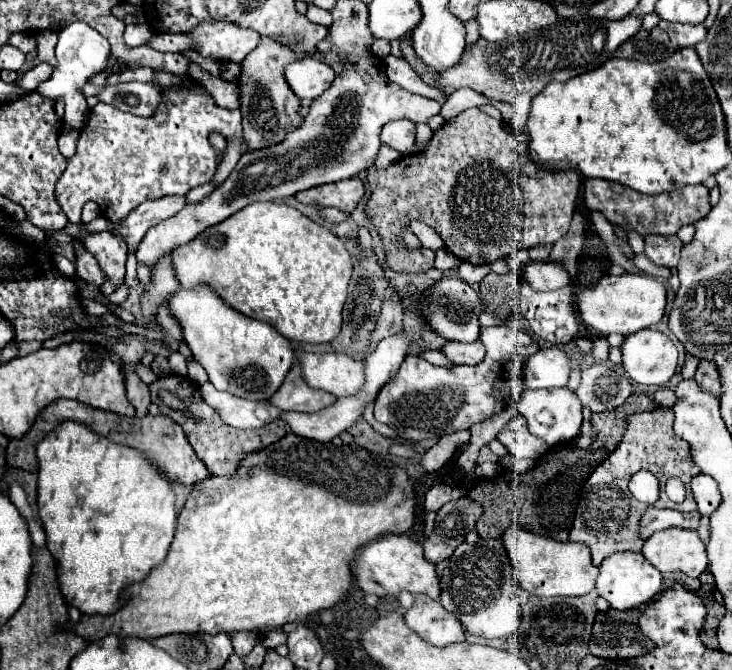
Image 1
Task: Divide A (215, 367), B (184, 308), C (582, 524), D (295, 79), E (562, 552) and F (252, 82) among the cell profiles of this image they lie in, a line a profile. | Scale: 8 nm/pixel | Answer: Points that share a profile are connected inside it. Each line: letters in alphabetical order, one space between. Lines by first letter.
A B
C
D
E
F

